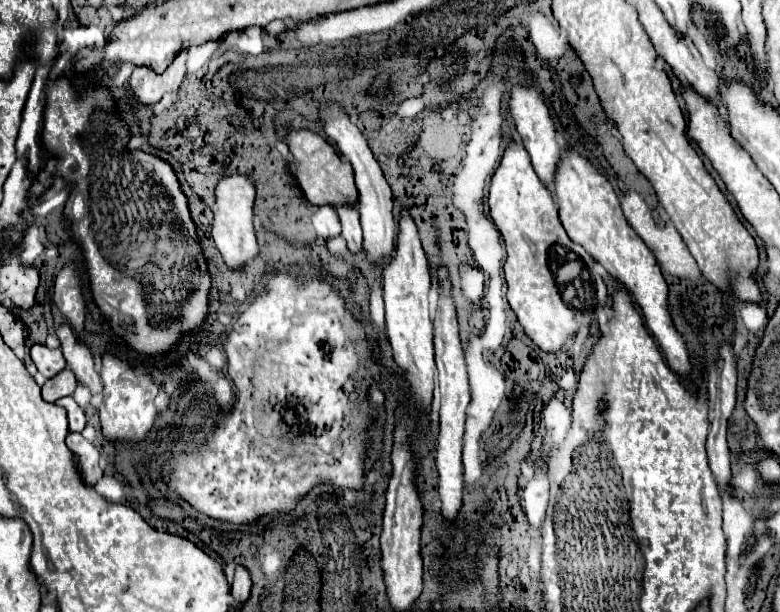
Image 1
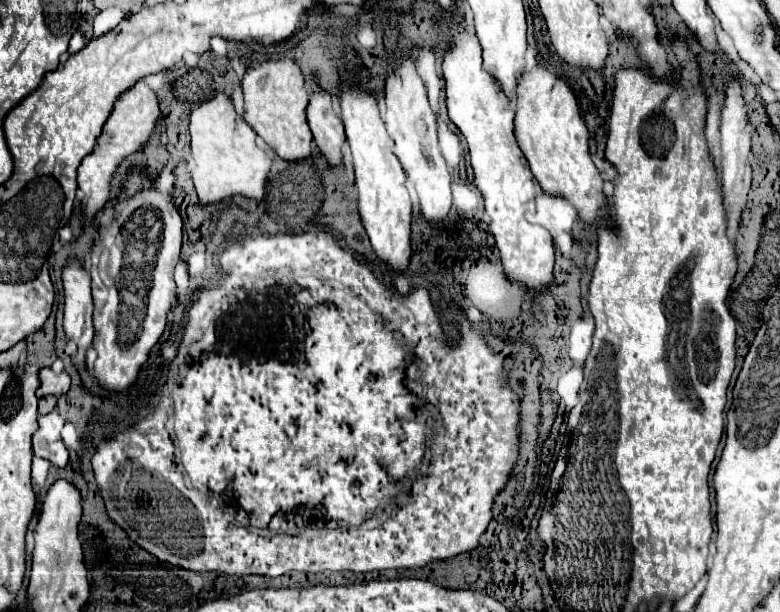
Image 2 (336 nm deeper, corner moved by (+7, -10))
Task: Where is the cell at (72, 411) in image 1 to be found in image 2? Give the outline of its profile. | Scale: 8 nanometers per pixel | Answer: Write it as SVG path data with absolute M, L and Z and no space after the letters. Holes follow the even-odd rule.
M53 410L45 416L39 416L37 424L39 428L33 434L33 452L41 458L47 458L55 466L65 468L69 462L69 452L61 438L61 430L65 426L63 416L57 410Z

